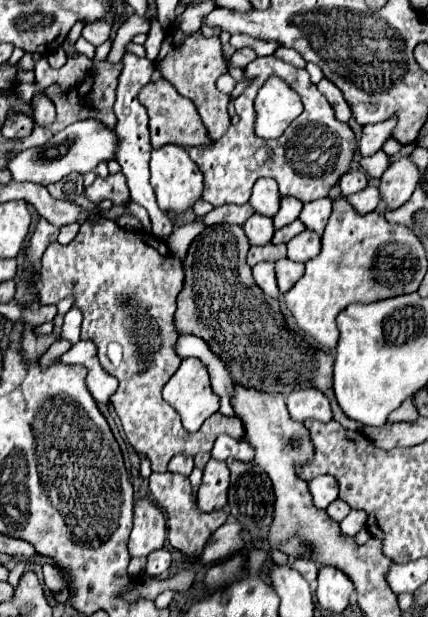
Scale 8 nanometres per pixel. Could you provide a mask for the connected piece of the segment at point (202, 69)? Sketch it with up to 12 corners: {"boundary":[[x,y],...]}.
{"boundary":[[217,36],[165,42],[155,66],[193,100],[209,136],[231,126],[215,86],[228,71]]}

